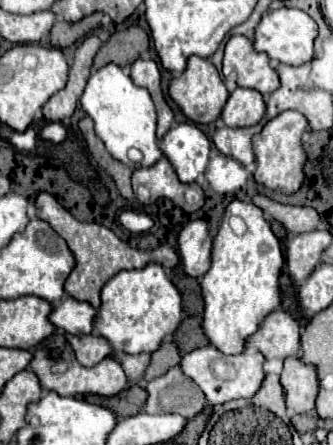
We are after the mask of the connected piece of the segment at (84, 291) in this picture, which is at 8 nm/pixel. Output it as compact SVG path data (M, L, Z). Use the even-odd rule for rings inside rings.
M38 192L36 196L36 216L40 220L46 220L70 246L74 258L76 258L76 268L72 270L70 278L66 280L66 292L82 302L92 304L94 308L100 308L100 290L102 286L118 272L122 270L140 270L148 264L160 264L168 270L172 270L178 264L178 254L176 250L172 250L168 244L156 248L156 250L136 250L130 244L126 244L124 240L120 240L112 230L108 230L102 224L88 224L88 222L80 222L76 220L52 194L48 192Z

